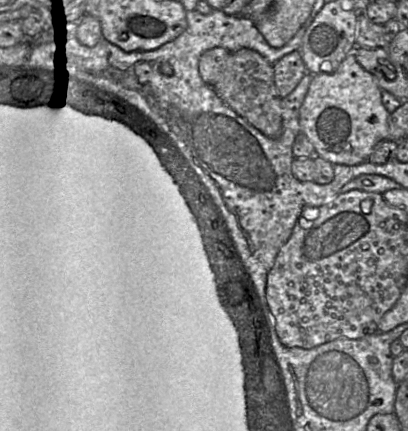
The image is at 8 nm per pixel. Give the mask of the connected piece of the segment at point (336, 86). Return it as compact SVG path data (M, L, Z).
M350 53L332 74L313 74L300 107L300 131L312 143L315 155L332 165L358 165L368 160L374 148L387 139L389 113L381 100L383 90Z

